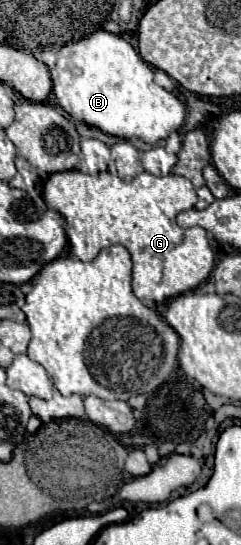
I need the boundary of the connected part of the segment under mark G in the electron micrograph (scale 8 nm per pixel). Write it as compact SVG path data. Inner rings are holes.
M190 131L178 151L178 161L172 167L172 173L176 175L156 177L144 171L132 181L122 181L118 175L110 175L108 171L96 177L82 171L62 171L54 173L46 181L44 201L66 219L71 252L80 261L92 261L104 247L116 243L124 245L134 263L134 295L142 303L160 309L170 297L192 291L204 283L215 267L215 254L206 231L200 227L188 229L188 245L184 245L184 229L176 225L176 215L198 203L196 189L206 185L202 177L206 165L210 165L208 139L202 131Z

